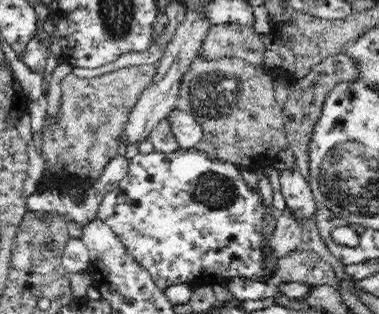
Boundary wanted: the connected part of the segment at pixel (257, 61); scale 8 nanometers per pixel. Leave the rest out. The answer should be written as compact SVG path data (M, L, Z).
M226 23L218 26L209 26L206 36L202 38L202 44L196 52L196 59L213 61L222 57L236 57L247 60L252 66L263 69L264 63L264 42L260 35L253 29L253 25L240 23Z

